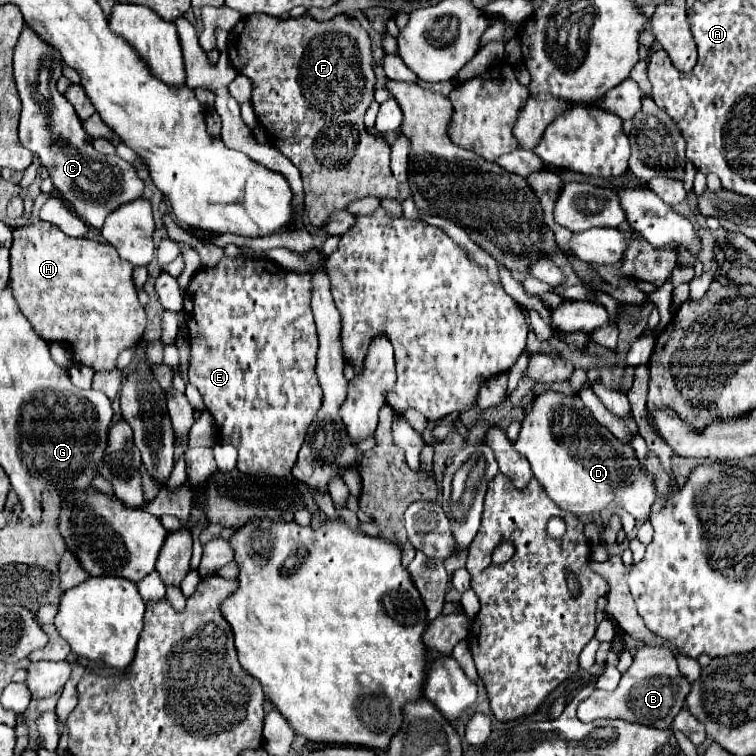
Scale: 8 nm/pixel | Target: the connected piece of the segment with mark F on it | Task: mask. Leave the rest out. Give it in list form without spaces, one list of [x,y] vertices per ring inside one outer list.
[[[247,15],[243,17],[231,31],[229,31],[229,59],[231,65],[241,73],[247,75],[253,81],[253,99],[251,103],[255,105],[255,115],[257,121],[261,123],[261,127],[267,131],[269,141],[287,157],[291,159],[291,163],[301,171],[303,177],[303,187],[305,187],[305,205],[309,211],[309,219],[313,225],[319,223],[329,223],[329,217],[333,217],[333,213],[347,209],[349,203],[357,201],[357,199],[365,199],[365,197],[377,197],[377,199],[397,199],[399,203],[403,203],[405,199],[411,197],[411,189],[407,183],[397,183],[391,167],[389,167],[389,149],[391,145],[383,139],[383,137],[375,137],[371,133],[367,133],[363,117],[365,111],[369,109],[369,105],[375,101],[375,71],[373,71],[373,57],[371,57],[371,39],[367,35],[367,31],[357,23],[357,19],[349,17],[349,15],[337,15],[329,21],[315,21],[309,15],[291,19],[291,17],[273,17],[273,15]]]

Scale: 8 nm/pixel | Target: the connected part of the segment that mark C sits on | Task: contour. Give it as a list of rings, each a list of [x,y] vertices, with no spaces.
[[[29,25],[23,27],[21,37],[17,41],[15,55],[13,55],[13,67],[15,67],[17,91],[19,91],[19,97],[21,97],[21,103],[23,103],[21,121],[19,121],[19,141],[21,141],[21,145],[39,155],[43,167],[49,169],[49,177],[53,179],[55,189],[59,189],[61,199],[85,223],[101,229],[105,217],[113,209],[117,209],[119,205],[133,201],[133,199],[143,195],[143,181],[137,177],[137,169],[131,163],[127,163],[119,157],[107,157],[107,155],[101,155],[99,151],[95,151],[93,139],[83,129],[83,123],[77,117],[73,105],[69,105],[69,101],[65,101],[65,95],[57,91],[57,79],[63,75],[61,73],[61,69],[63,69],[61,53],[57,53],[57,49],[53,49],[51,45],[41,41],[41,37],[37,37],[37,33],[33,33],[33,29],[29,29]]]

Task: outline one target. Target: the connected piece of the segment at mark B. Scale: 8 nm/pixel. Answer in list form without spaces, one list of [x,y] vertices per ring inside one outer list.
[[[641,647],[635,653],[631,667],[623,673],[619,687],[615,691],[593,691],[577,707],[577,717],[581,721],[593,719],[625,719],[631,723],[641,723],[657,729],[669,729],[673,717],[681,711],[683,701],[689,693],[689,681],[679,673],[673,651],[669,647]]]

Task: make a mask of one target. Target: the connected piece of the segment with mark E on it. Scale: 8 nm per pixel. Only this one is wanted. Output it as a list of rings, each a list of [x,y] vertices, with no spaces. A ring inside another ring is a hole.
[[[243,255],[239,259],[223,259],[217,267],[213,269],[199,269],[189,287],[185,289],[185,315],[187,315],[187,329],[189,329],[189,347],[191,347],[191,361],[189,361],[189,383],[193,387],[199,389],[207,411],[211,413],[217,431],[221,435],[221,443],[233,445],[239,451],[239,459],[237,459],[237,469],[241,473],[249,473],[249,475],[257,475],[257,473],[265,473],[269,477],[277,477],[277,479],[285,479],[291,477],[291,469],[295,465],[297,453],[305,441],[305,433],[309,423],[313,421],[317,409],[321,407],[323,395],[321,395],[321,387],[317,381],[317,373],[315,373],[315,365],[317,365],[317,329],[313,323],[313,313],[311,313],[311,293],[313,293],[313,279],[309,273],[293,273],[283,269],[281,265],[277,265],[273,259],[269,257],[249,257]]]

